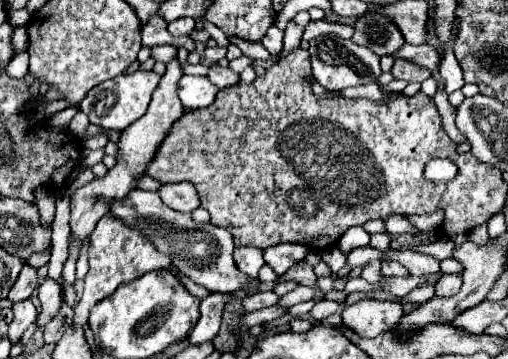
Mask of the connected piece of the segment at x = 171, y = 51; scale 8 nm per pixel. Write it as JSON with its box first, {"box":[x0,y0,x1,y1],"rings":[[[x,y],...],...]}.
{"box":[150,46,176,62],"rings":[[[154,46],[152,48],[152,52],[150,52],[150,56],[154,58],[154,60],[160,60],[160,62],[168,62],[170,58],[174,58],[174,54],[176,54],[176,48],[174,46]]]}

